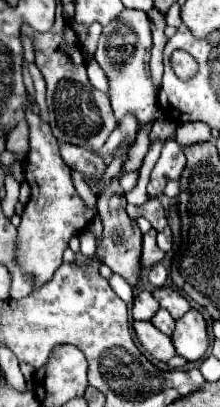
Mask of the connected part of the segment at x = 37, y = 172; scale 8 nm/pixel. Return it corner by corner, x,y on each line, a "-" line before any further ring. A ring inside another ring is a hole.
30,107
26,113
26,121
30,125
30,151
26,157
24,175
32,189
32,195
24,207
22,223
18,227
20,237
16,259
26,273
34,275
34,287
40,287
62,265
62,253
68,247
70,237
90,225
92,217
96,215
96,209
88,209
76,193
70,177
72,169
62,161
58,153
58,141
52,135
50,125
44,123
38,115
34,115

